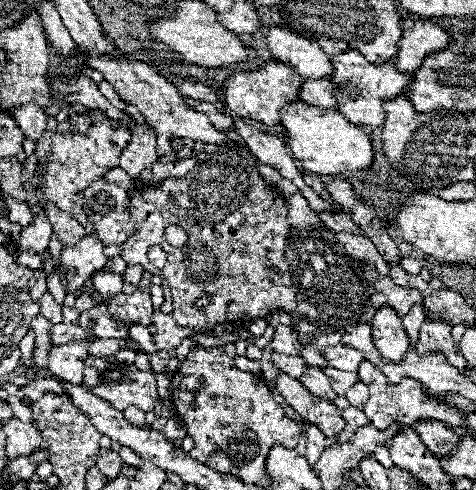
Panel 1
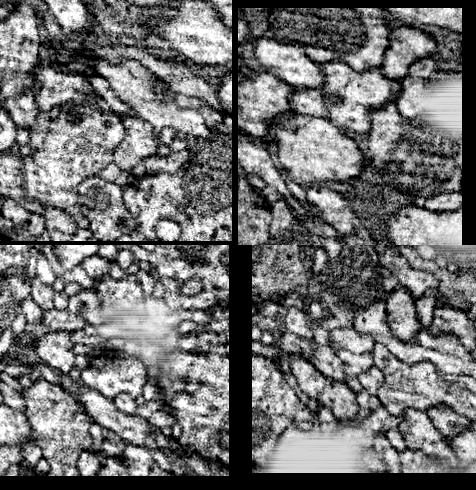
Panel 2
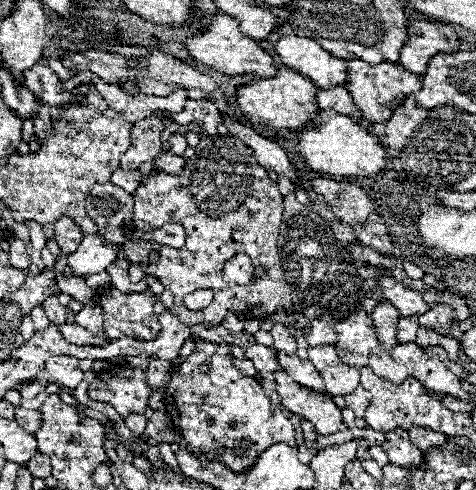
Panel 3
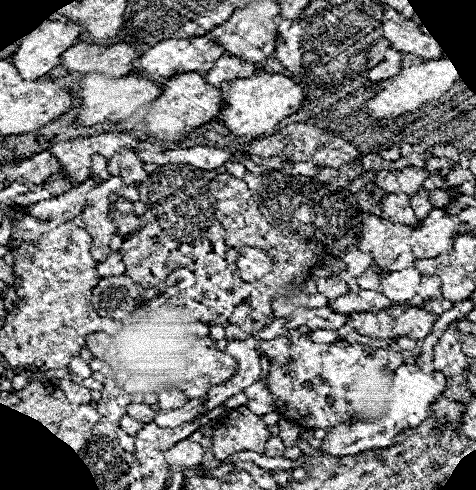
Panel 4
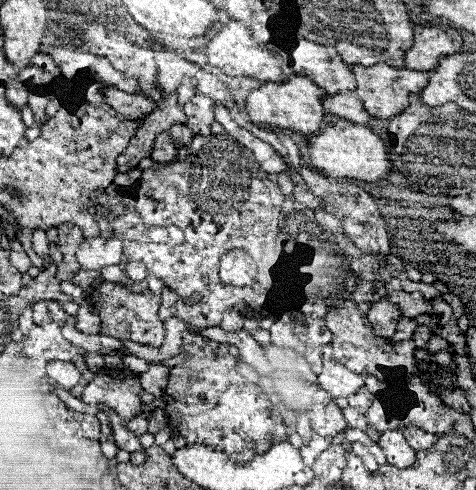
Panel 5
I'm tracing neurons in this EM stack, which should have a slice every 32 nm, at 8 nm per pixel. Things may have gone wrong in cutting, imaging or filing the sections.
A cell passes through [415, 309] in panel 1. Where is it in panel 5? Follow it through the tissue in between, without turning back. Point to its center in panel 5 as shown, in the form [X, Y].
[405, 330]

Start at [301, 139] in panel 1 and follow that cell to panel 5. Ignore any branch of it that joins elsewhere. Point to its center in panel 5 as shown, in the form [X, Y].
[345, 151]

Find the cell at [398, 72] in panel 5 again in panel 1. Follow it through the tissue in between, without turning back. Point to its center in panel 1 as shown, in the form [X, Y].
[362, 87]

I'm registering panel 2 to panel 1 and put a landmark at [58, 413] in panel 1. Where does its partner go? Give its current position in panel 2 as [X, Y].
[48, 398]

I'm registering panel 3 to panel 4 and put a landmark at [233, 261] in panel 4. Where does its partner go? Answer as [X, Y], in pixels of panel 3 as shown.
[224, 254]

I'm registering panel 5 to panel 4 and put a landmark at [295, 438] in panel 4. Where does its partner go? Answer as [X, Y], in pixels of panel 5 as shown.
[159, 430]

